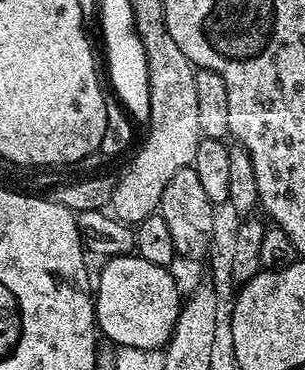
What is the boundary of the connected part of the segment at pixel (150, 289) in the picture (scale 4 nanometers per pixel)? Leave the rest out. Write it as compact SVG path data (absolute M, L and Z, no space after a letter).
M138 255L114 256L103 261L104 269L100 277L94 280L94 303L96 306L96 326L101 337L113 340L119 347L138 347L139 350L160 350L167 345L172 336L174 326L178 322L178 314L182 303L180 288L171 276L171 271L162 266L154 266L154 262L146 262L146 258Z

